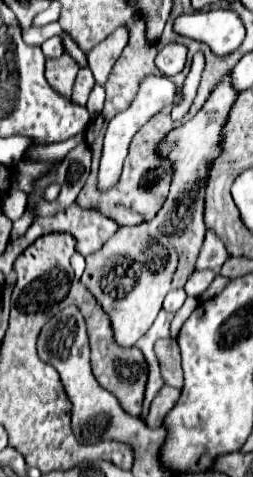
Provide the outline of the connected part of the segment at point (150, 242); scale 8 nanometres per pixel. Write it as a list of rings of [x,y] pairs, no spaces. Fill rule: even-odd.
[[[225,76],[197,116],[175,126],[163,140],[159,140],[155,152],[159,158],[169,160],[171,164],[171,184],[163,206],[151,220],[137,226],[119,228],[115,236],[105,242],[103,252],[95,252],[91,254],[91,260],[87,260],[81,282],[89,288],[103,312],[109,316],[111,330],[119,346],[133,346],[147,332],[161,310],[165,294],[171,290],[171,280],[179,266],[181,254],[199,254],[199,248],[203,246],[203,180],[209,176],[207,164],[219,152],[219,134],[235,98],[237,92],[231,88],[231,78]]]

